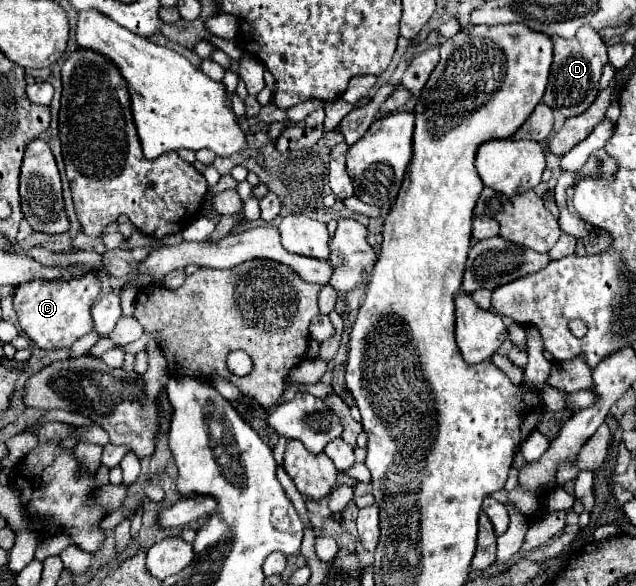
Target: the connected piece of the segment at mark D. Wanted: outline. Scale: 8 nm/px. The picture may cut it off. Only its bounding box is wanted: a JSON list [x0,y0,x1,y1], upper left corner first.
[543,27,607,117]

